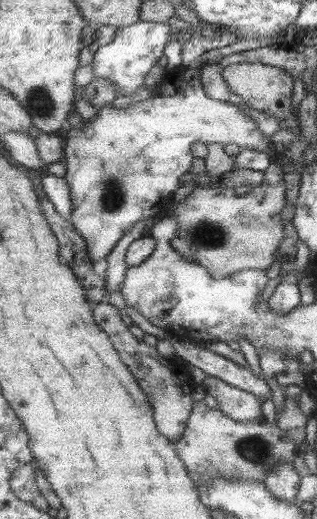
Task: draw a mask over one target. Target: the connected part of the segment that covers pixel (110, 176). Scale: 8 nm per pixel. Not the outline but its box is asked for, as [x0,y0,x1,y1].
[63,64,295,265]

